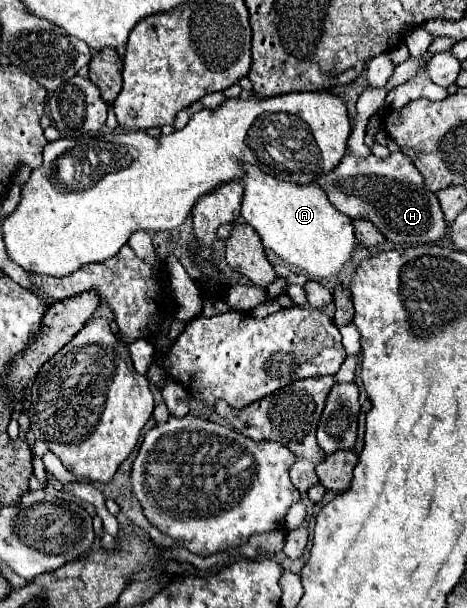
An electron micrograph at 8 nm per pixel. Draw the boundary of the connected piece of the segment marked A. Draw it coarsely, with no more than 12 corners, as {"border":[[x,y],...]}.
{"border":[[245,166],[241,218],[315,280],[335,278],[353,222],[317,184]]}

